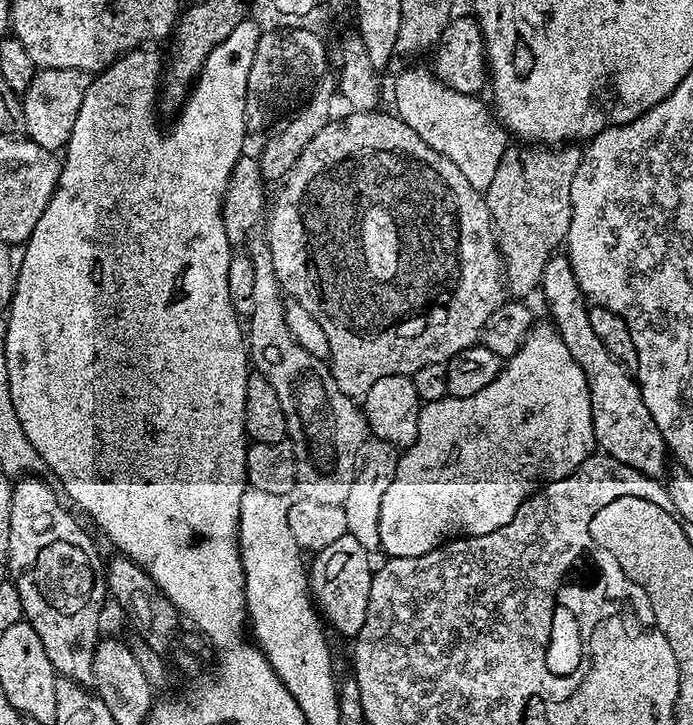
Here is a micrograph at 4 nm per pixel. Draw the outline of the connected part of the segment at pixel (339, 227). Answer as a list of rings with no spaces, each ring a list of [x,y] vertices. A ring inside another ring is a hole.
[[[349,111],[348,116],[342,117],[341,120],[329,119],[328,124],[322,126],[322,130],[318,130],[318,134],[314,134],[310,146],[306,146],[306,150],[302,150],[300,164],[296,168],[295,175],[287,175],[284,180],[288,191],[278,192],[275,195],[276,205],[271,205],[270,217],[266,222],[266,236],[268,232],[266,243],[273,254],[274,272],[277,274],[280,287],[284,289],[292,278],[312,278],[312,301],[315,304],[322,304],[316,298],[328,298],[330,318],[317,318],[316,321],[318,326],[322,326],[322,330],[326,330],[327,355],[332,356],[330,367],[334,382],[338,382],[338,390],[342,390],[342,394],[353,398],[363,398],[370,390],[370,386],[374,386],[374,382],[378,382],[378,378],[383,376],[412,378],[419,368],[430,366],[431,363],[447,365],[448,361],[454,359],[462,350],[477,347],[481,343],[487,319],[506,300],[504,262],[500,255],[500,247],[496,245],[496,230],[488,209],[487,199],[474,186],[470,186],[470,182],[466,182],[462,170],[458,170],[458,166],[454,166],[454,162],[450,162],[450,158],[446,158],[435,152],[430,146],[426,146],[426,142],[422,142],[422,138],[418,138],[418,134],[414,134],[414,130],[410,130],[410,126],[406,126],[406,122],[402,122],[399,116],[391,111],[388,111],[389,113],[380,111]],[[316,188],[328,188],[328,194],[326,194],[328,202],[316,202],[316,198],[320,198]],[[422,188],[426,188],[426,192],[428,192],[428,196],[426,196],[428,202],[434,204],[434,210],[430,210],[432,214],[424,214],[424,218],[422,218]],[[306,222],[308,222],[308,226],[312,226],[312,244],[302,242],[304,236],[300,236],[300,234],[306,234],[306,228],[304,230],[300,228],[300,226],[306,226]]]

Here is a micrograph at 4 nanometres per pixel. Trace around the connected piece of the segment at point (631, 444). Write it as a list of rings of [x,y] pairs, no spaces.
[[[554,254],[549,258],[540,279],[539,291],[544,292],[545,298],[548,299],[548,308],[552,311],[551,323],[560,333],[562,342],[566,342],[566,350],[570,350],[574,362],[578,362],[588,383],[592,421],[599,451],[638,470],[644,476],[663,477],[670,453],[662,434],[654,418],[650,418],[650,410],[646,410],[646,402],[633,373],[610,354],[610,350],[594,332],[588,317],[589,301],[580,289],[580,280],[576,277],[572,261],[567,255]]]

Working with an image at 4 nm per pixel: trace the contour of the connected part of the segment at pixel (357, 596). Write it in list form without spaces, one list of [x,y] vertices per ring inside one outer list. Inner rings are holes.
[[[349,535],[338,538],[338,542],[333,542],[331,546],[326,546],[326,550],[315,553],[310,560],[308,586],[315,607],[327,623],[329,620],[342,635],[348,638],[354,638],[358,630],[362,630],[362,622],[366,622],[366,606],[370,602],[370,586],[374,575],[374,564],[368,560],[371,560],[370,554],[362,546],[362,542]]]

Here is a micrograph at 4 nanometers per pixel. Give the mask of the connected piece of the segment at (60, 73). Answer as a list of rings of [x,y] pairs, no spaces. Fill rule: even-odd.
[[[42,68],[36,71],[30,86],[22,94],[22,128],[25,128],[27,139],[47,152],[59,153],[68,147],[70,130],[74,130],[74,118],[86,98],[86,90],[92,84],[92,76],[82,70],[65,68]]]

